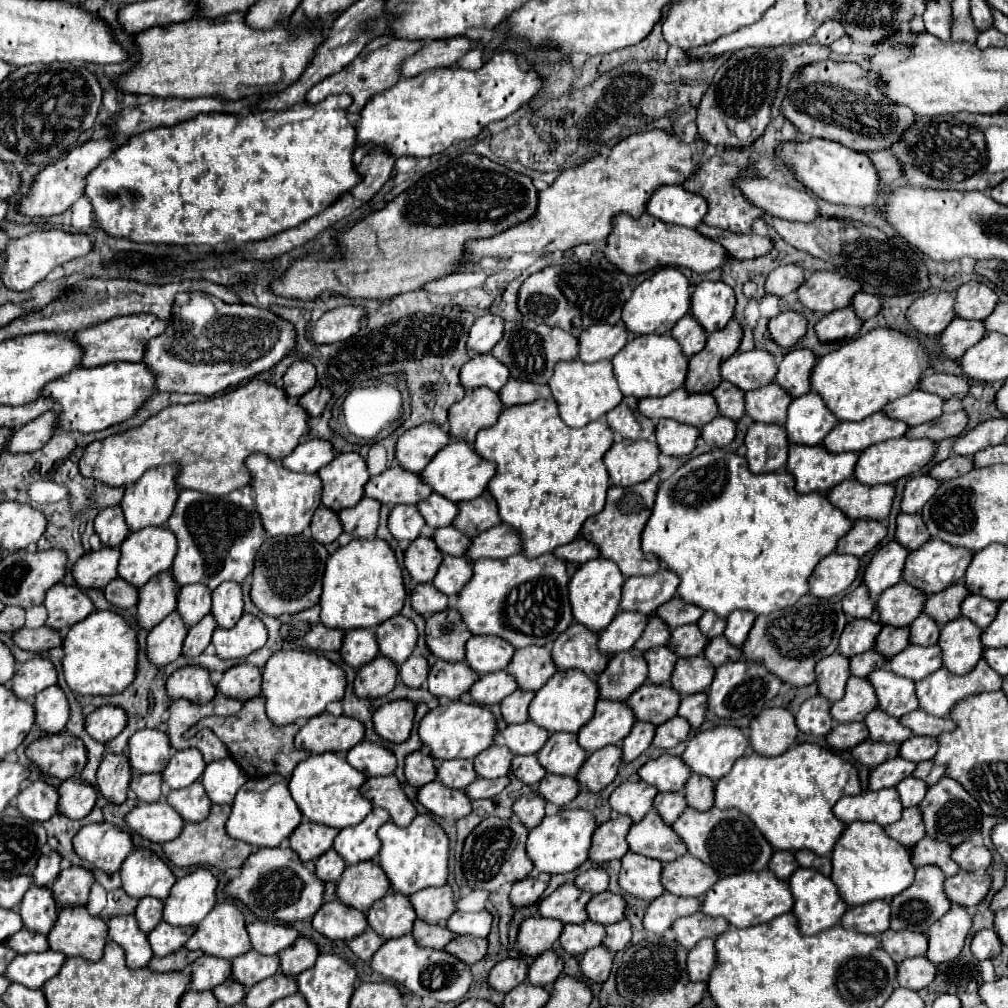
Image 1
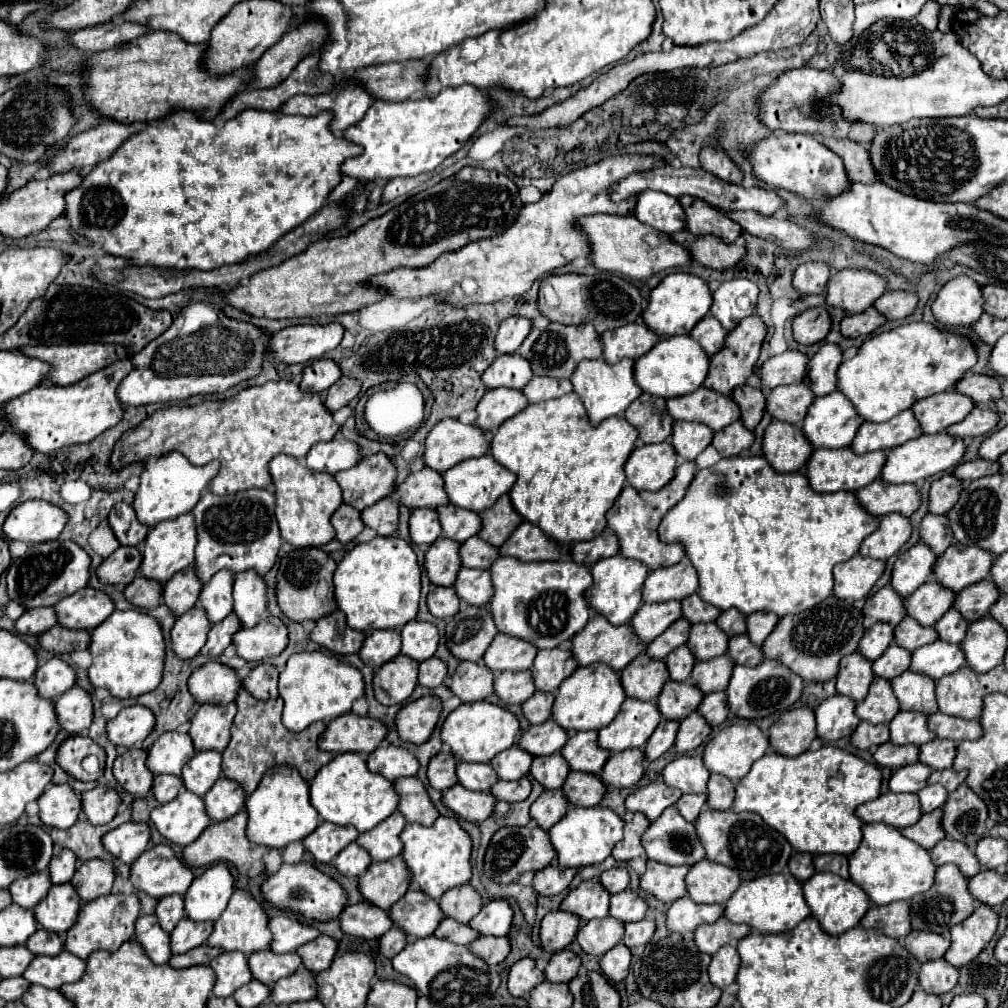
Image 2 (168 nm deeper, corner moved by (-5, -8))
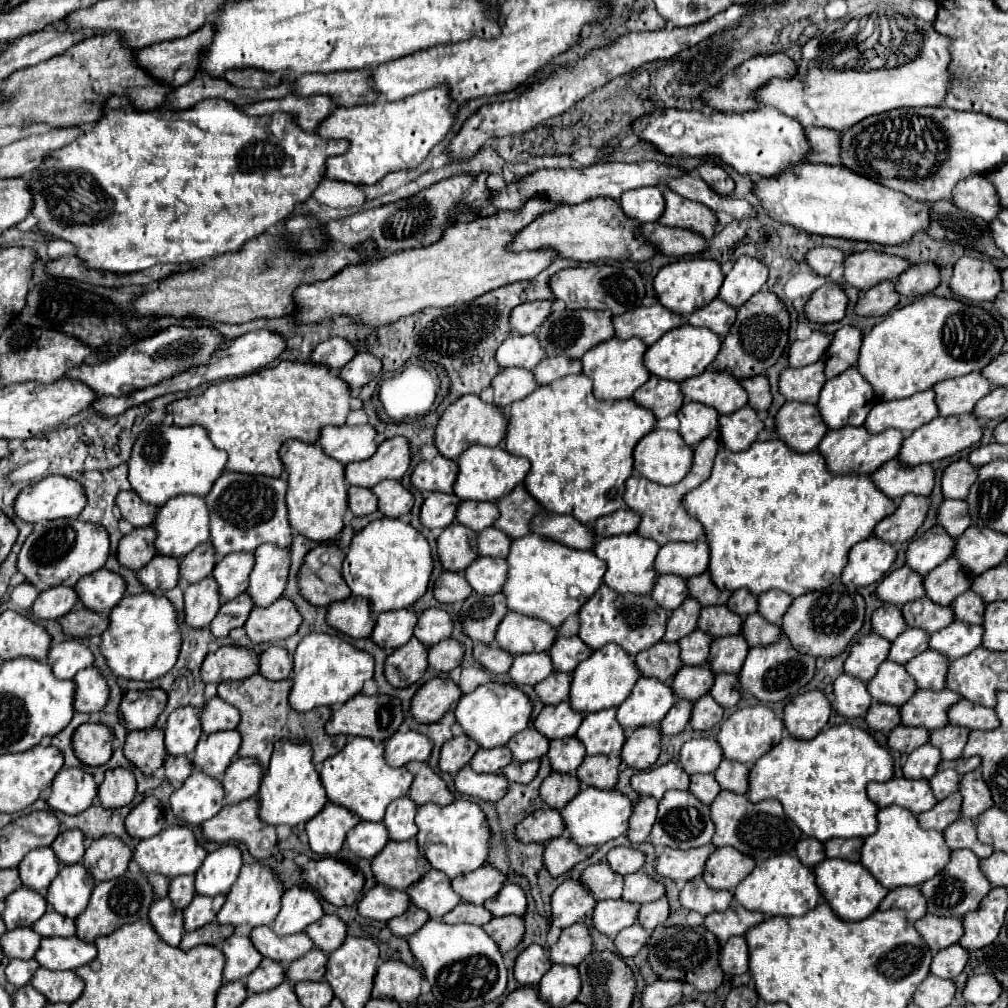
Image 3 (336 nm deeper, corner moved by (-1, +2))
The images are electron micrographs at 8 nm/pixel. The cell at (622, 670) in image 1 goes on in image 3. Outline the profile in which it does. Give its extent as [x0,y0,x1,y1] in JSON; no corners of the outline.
[634,641,682,683]

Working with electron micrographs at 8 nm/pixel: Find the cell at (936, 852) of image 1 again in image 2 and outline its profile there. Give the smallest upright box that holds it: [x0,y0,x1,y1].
[930,837,982,877]

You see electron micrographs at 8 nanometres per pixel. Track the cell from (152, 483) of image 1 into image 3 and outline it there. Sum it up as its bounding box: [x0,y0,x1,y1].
[128,417,226,507]

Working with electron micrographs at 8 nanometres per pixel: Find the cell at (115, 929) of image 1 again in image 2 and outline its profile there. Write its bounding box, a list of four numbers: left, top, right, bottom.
[136,915,172,965]

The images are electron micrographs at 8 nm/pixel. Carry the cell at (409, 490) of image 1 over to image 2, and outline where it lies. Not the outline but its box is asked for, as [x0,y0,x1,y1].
[398,467,448,509]

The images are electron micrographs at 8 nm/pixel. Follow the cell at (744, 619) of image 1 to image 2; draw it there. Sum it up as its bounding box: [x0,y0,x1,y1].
[746,613,778,645]

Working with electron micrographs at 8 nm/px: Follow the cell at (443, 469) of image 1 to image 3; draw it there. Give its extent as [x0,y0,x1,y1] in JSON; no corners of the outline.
[454,445,530,501]

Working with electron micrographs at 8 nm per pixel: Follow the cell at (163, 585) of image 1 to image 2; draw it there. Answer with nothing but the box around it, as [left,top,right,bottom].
[164,565,204,617]

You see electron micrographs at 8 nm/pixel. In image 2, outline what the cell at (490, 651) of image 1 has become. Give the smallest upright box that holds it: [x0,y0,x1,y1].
[484,633,538,671]

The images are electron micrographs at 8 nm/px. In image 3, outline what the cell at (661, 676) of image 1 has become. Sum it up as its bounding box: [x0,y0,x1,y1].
[678,629,710,665]

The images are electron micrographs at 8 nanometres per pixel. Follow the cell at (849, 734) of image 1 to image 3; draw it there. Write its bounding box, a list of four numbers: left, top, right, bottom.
[866,703,900,731]

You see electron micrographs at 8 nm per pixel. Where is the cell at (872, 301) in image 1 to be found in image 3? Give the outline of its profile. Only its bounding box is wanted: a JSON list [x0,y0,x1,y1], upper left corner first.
[896,263,940,297]

